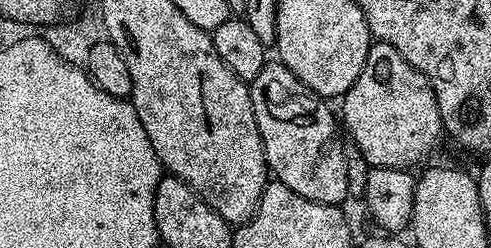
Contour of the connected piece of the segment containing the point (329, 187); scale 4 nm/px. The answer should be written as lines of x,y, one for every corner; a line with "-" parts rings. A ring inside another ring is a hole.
280,61
266,62
265,68
249,83
249,96
253,102
255,121
259,125
259,133
265,150
265,160
269,162
270,172
276,182
287,185
299,197
310,199
316,203
341,205
349,199
347,185
347,165
345,164
345,147
337,136
339,119
328,102
316,95
295,73
291,73

